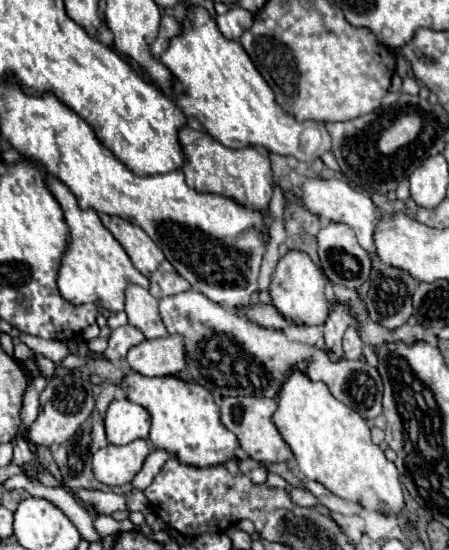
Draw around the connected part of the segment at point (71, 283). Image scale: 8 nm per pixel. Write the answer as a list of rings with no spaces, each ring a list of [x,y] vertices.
[[[48,176],[48,188],[54,198],[60,202],[64,210],[66,224],[70,228],[70,246],[62,258],[62,268],[58,274],[58,288],[60,294],[72,304],[96,304],[108,312],[122,312],[124,310],[124,292],[128,284],[140,284],[142,288],[150,286],[150,280],[140,274],[132,260],[128,258],[126,250],[120,242],[104,228],[98,214],[94,210],[80,210],[76,204],[76,196],[56,178]]]

